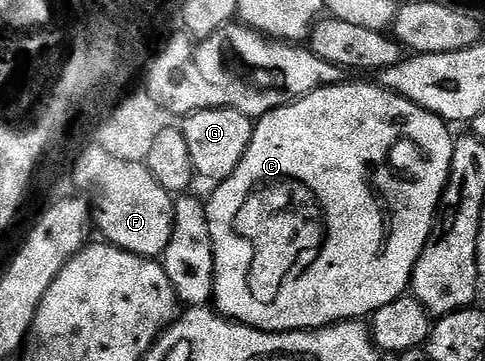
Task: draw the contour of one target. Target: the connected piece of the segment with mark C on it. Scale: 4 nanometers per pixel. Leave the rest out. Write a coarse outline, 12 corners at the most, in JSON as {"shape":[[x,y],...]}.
{"shape":[[371,84],[257,117],[205,201],[262,332],[410,287],[451,125]]}

